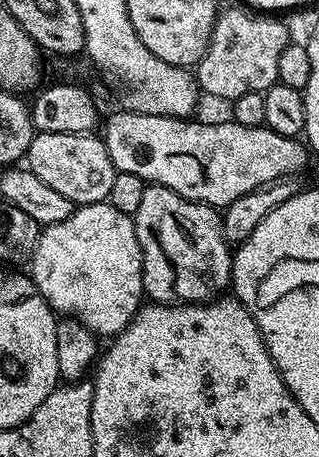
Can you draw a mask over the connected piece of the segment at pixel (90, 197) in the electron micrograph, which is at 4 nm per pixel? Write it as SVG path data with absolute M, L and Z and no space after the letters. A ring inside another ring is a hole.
M36 133L25 156L27 170L37 173L45 185L57 189L77 205L101 203L111 198L115 166L102 138L95 133Z

